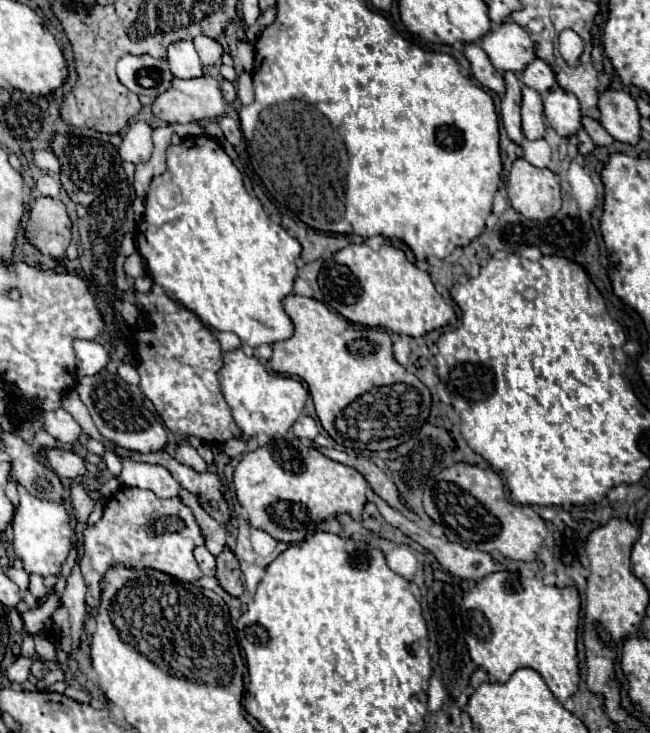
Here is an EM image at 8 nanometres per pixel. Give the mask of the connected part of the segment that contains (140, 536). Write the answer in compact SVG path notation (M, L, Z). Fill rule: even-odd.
M120 487L106 503L102 519L94 525L84 527L86 549L80 561L80 571L88 587L88 605L98 605L100 577L104 577L104 573L114 565L152 567L180 581L198 581L202 577L202 571L194 559L194 549L204 543L204 533L192 509L178 497L158 499L152 491Z

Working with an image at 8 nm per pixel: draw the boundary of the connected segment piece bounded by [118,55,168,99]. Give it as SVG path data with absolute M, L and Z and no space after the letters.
M126 55L126 57L122 57L122 59L118 61L118 79L120 79L130 91L134 91L134 93L138 93L138 95L148 95L148 97L156 99L160 93L166 91L168 83L162 83L162 79L160 79L160 83L154 85L154 87L142 87L142 85L136 81L136 75L138 75L140 69L160 69L160 71L162 71L162 69L166 69L164 65L166 65L164 59L154 59L154 57L150 57L150 55Z

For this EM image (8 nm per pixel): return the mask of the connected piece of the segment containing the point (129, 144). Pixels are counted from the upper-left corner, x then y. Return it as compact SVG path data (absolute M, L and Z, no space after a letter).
M136 121L130 125L128 133L122 139L118 149L122 161L130 163L144 163L152 155L152 129L146 121Z

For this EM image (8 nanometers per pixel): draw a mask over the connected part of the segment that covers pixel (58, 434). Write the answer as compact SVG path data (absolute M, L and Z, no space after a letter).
M64 409L42 413L42 423L44 423L44 429L52 437L56 437L58 441L62 441L62 443L74 443L80 437L80 433L82 433L80 425Z

